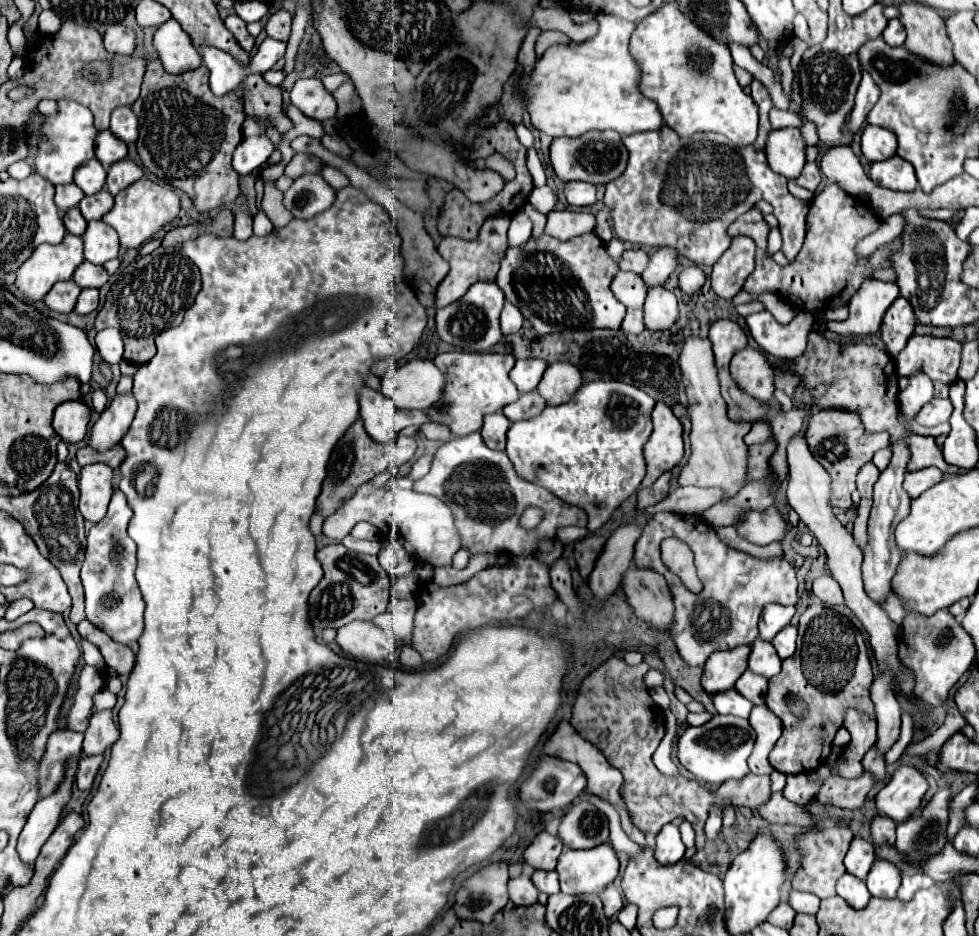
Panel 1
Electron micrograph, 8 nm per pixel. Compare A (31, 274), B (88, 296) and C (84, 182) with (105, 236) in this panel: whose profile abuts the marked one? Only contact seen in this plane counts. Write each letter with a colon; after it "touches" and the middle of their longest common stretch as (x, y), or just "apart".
A: touches (82, 249)
B: apart
C: apart

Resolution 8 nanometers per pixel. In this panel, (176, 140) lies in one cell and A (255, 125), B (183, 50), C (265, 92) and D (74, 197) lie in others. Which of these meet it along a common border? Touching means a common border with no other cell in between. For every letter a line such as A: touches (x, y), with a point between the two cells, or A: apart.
A: touches (241, 127)
B: touches (176, 73)
C: touches (243, 107)
D: apart

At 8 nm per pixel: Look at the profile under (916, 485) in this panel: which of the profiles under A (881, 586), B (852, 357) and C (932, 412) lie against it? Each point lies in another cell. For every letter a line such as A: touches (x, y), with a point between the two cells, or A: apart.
A: touches (903, 487)
B: touches (928, 467)
C: apart

